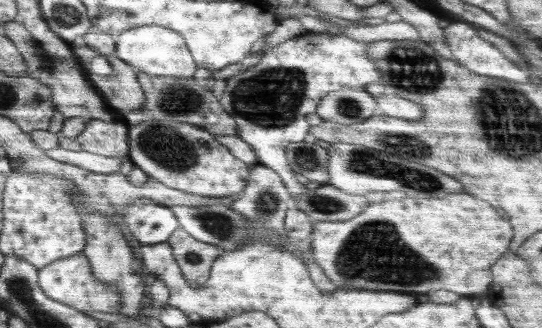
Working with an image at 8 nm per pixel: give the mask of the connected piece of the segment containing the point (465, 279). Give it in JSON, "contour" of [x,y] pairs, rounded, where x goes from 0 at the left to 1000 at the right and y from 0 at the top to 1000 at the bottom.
{"contour":[[[745,576],[703,585],[710,591],[714,613],[675,631],[664,655],[649,668],[579,683],[572,744],[577,787],[616,869],[734,893],[821,884],[834,887],[845,902],[873,909],[902,890],[910,857],[904,845],[904,814],[935,768],[946,726],[941,674],[923,662],[915,637],[897,613],[878,607],[856,582],[808,607],[756,601],[753,588],[745,588]]]}

